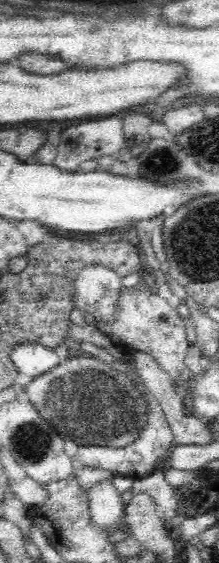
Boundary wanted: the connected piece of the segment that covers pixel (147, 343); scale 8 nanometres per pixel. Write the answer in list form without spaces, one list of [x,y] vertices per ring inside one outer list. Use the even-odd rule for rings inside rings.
[[[145,285],[122,289],[118,304],[119,313],[115,321],[109,325],[96,323],[96,328],[112,342],[123,342],[133,350],[151,354],[159,367],[176,383],[186,366],[184,357],[189,347],[184,331],[185,321],[154,288]]]

